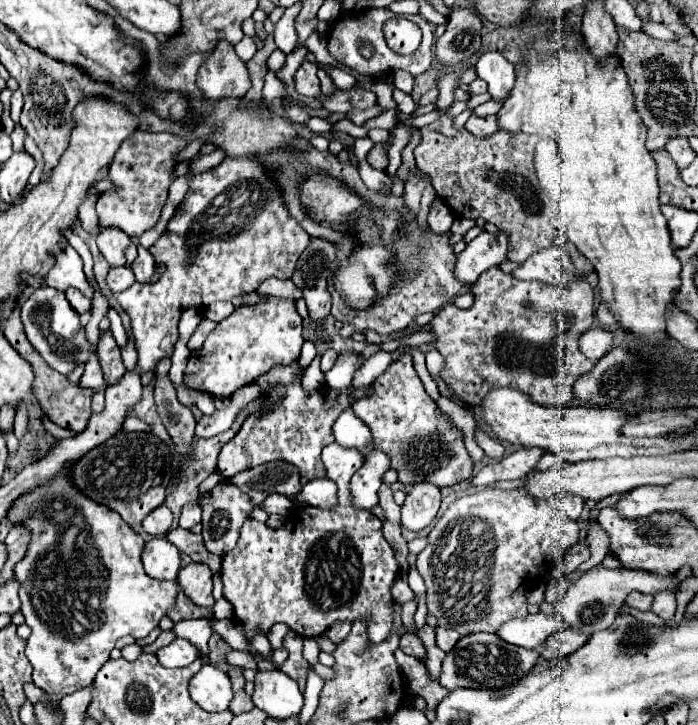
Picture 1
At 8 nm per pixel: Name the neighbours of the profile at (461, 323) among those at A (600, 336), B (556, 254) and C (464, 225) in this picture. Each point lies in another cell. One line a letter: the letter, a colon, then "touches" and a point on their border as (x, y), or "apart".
A: touches (578, 344)
B: touches (542, 281)
C: apart

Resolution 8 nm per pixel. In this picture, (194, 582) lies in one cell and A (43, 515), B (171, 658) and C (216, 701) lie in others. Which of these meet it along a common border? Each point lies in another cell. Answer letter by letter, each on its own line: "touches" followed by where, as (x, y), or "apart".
A: touches (178, 584)
B: apart
C: apart

